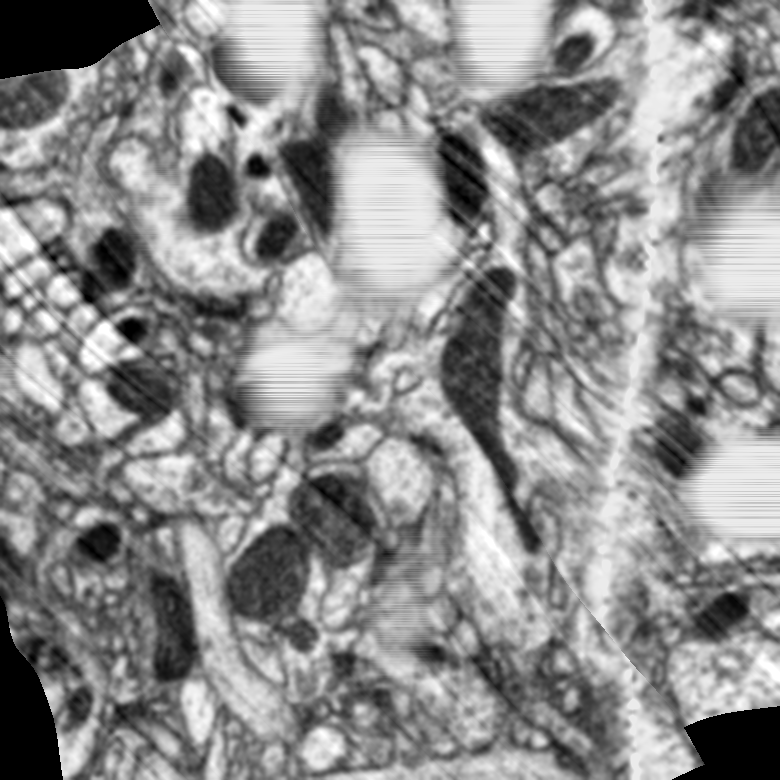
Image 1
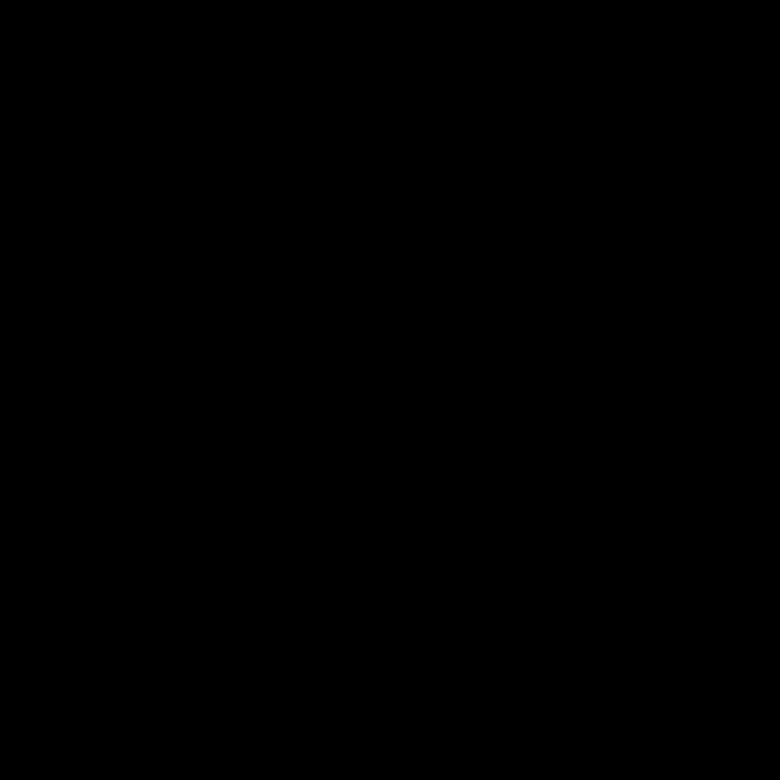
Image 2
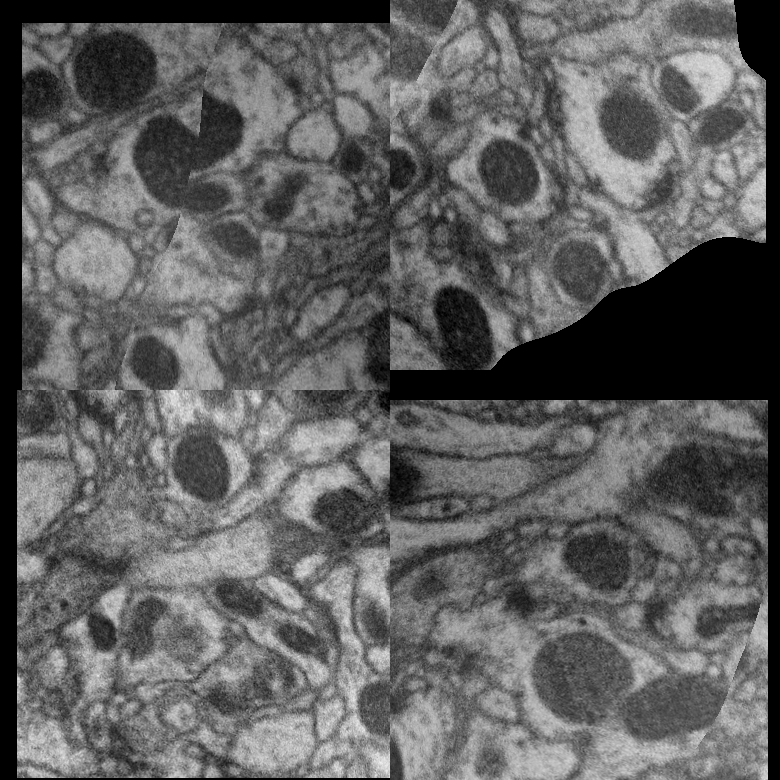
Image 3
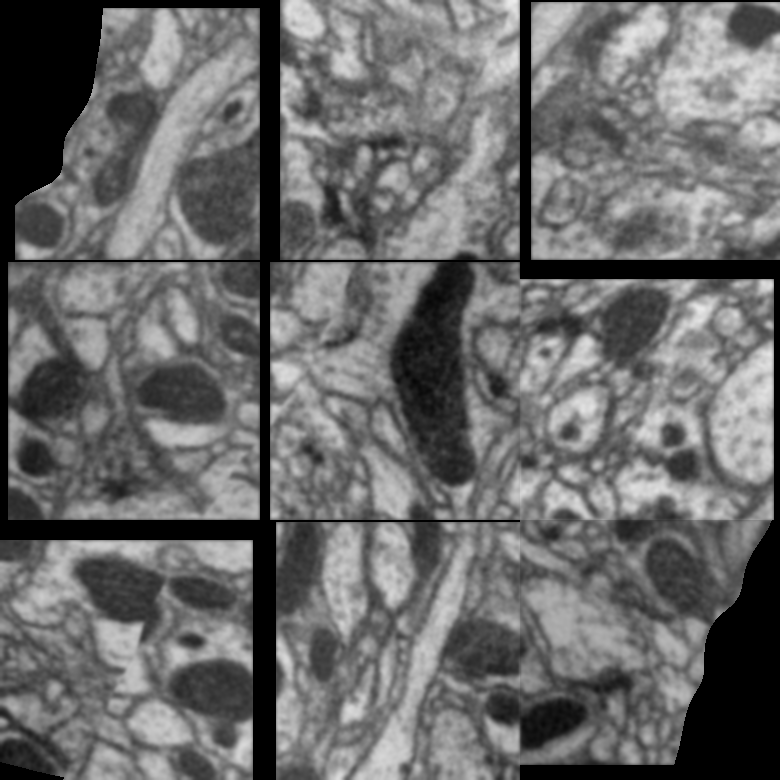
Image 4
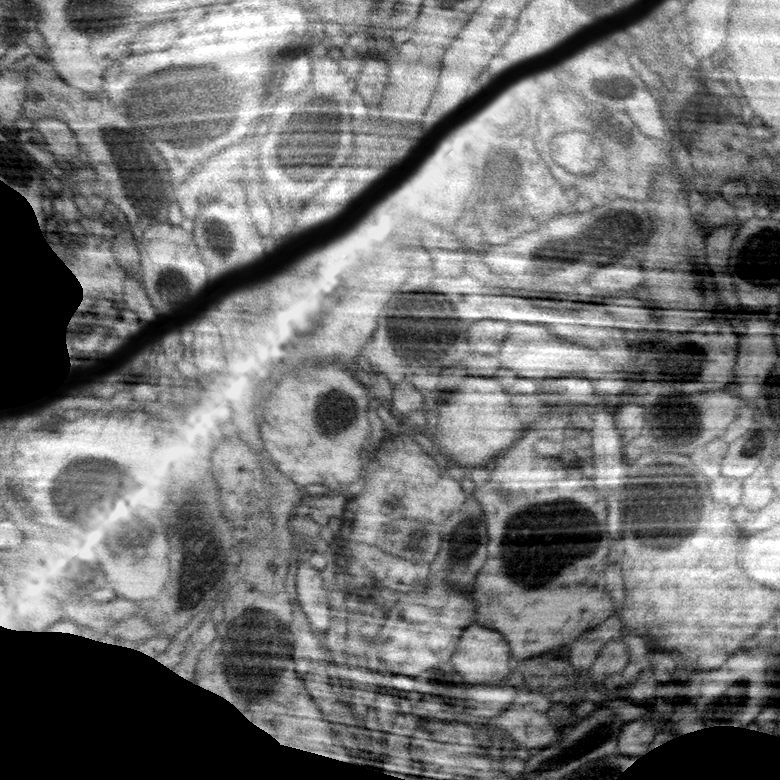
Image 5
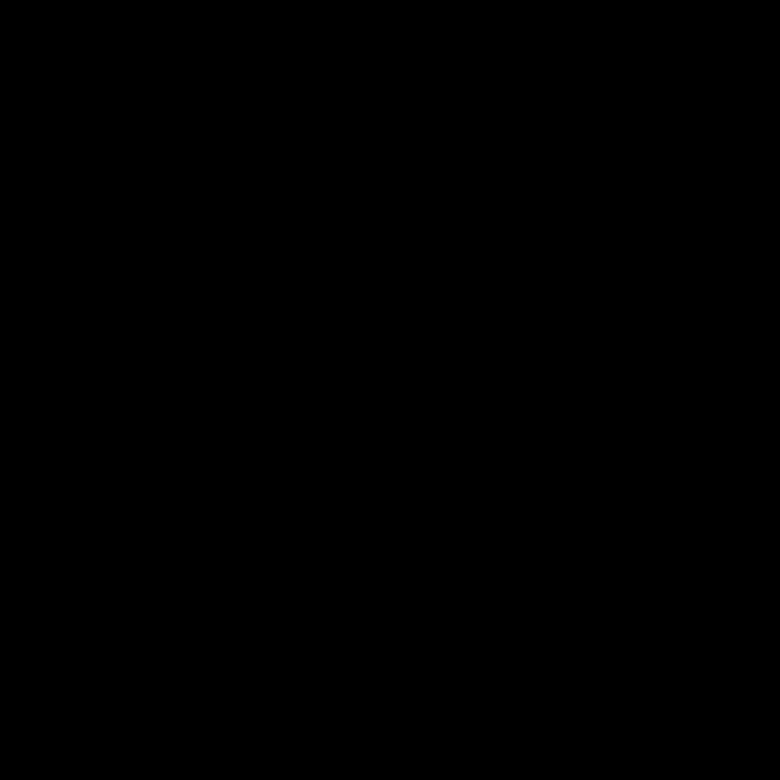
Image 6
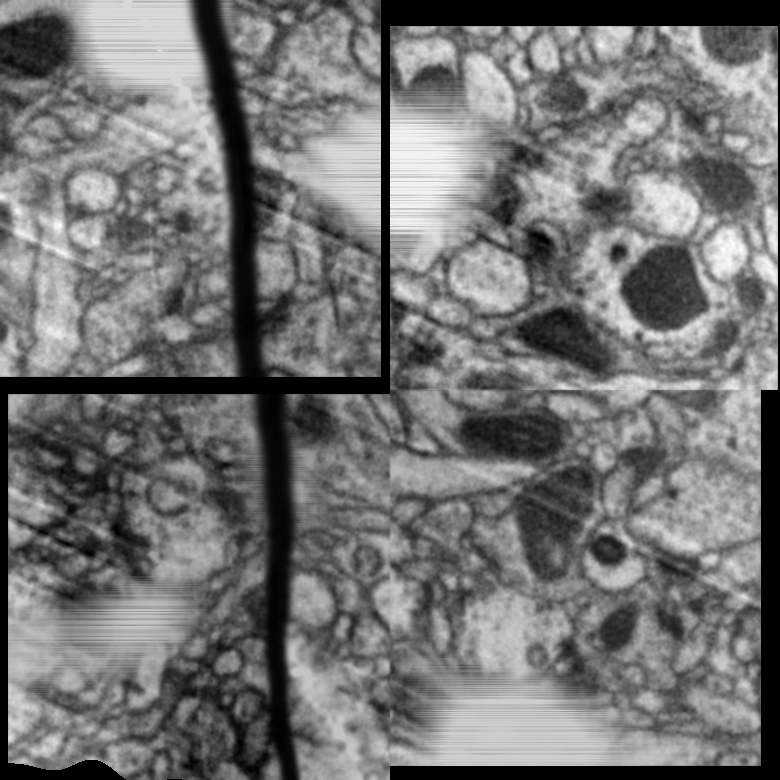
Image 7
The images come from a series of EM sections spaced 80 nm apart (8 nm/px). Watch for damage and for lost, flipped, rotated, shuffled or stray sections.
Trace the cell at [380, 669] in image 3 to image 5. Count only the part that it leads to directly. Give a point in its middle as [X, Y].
[485, 338]

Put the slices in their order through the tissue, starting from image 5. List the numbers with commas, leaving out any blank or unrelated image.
5, 3, 4, 1, 7

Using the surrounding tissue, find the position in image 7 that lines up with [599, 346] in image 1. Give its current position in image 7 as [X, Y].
[321, 558]

